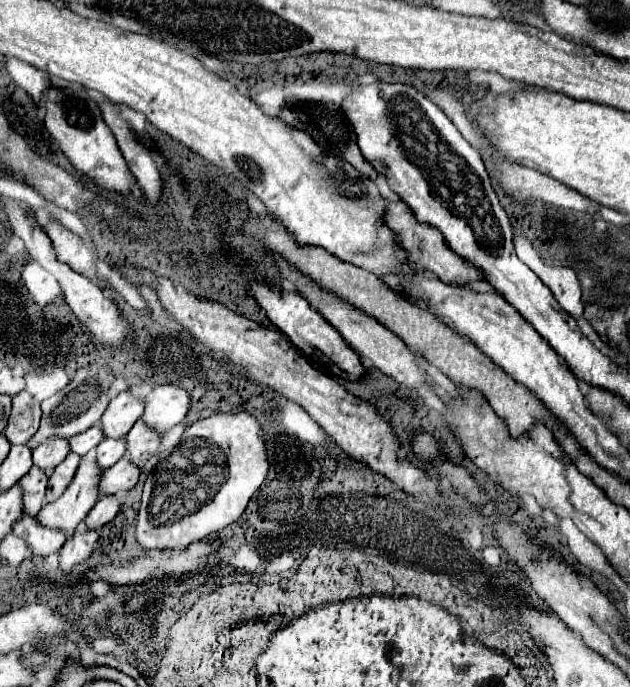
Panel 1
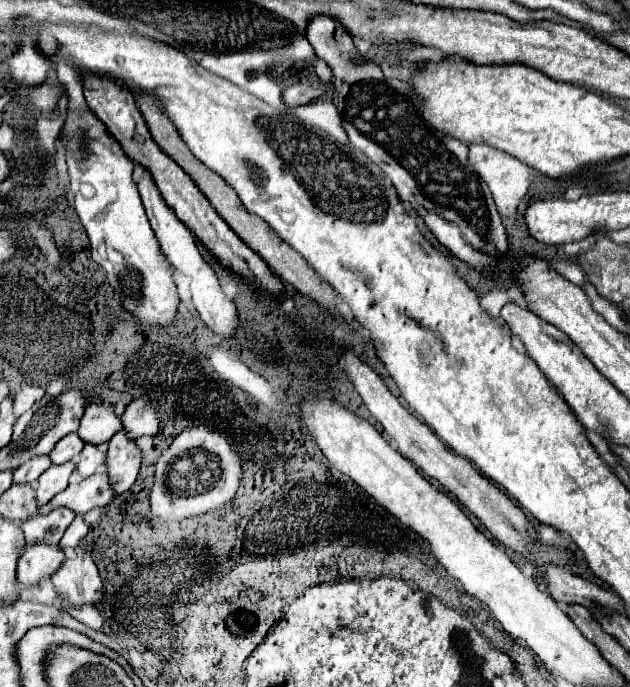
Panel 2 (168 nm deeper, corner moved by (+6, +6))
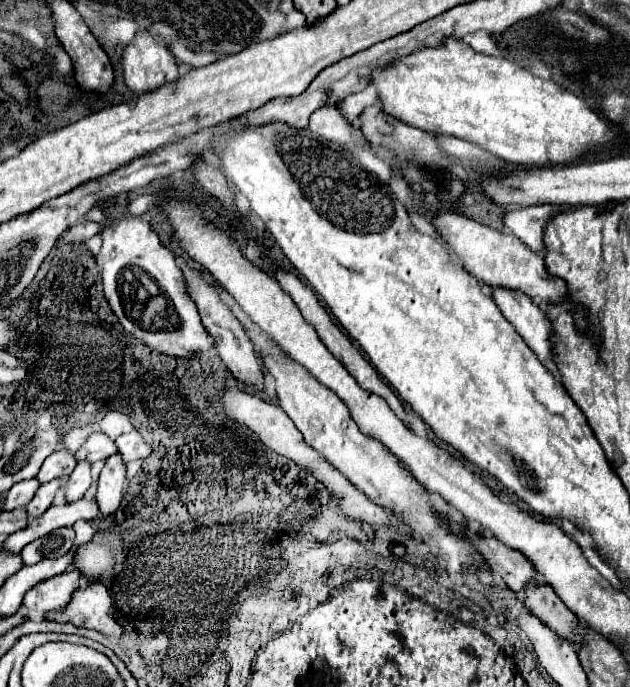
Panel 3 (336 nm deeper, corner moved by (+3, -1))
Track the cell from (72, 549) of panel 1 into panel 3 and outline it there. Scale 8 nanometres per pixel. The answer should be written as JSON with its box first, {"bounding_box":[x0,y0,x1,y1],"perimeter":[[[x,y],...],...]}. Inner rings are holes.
{"bounding_box":[45,582,121,636],"perimeter":[[[99,582],[83,584],[79,590],[75,590],[71,602],[63,610],[47,612],[45,618],[93,628],[99,630],[101,634],[121,636],[121,626],[115,620],[111,596],[107,588]]]}

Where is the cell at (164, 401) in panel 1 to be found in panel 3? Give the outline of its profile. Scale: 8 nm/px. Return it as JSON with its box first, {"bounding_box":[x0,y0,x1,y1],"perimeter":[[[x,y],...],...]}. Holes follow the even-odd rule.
{"bounding_box":[117,430,151,462],"perimeter":[[[131,430],[127,434],[121,434],[117,440],[119,454],[123,456],[123,462],[131,462],[137,458],[147,458],[151,454],[151,446],[141,438],[139,430]]]}

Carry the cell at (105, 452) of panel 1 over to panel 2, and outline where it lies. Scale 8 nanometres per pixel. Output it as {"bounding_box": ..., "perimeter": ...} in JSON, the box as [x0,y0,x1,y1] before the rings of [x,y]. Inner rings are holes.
{"bounding_box":[78,445,104,479],"perimeter":[[[84,445],[82,453],[80,453],[80,463],[78,463],[78,473],[82,479],[94,475],[102,465],[104,465],[104,453],[100,451],[98,445]]]}

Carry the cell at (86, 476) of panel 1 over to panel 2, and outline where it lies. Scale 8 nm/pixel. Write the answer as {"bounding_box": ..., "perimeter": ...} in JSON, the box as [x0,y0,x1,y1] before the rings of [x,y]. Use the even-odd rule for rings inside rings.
{"bounding_box":[22,507,76,545],"perimeter":[[[60,507],[48,515],[40,515],[36,519],[32,517],[28,521],[24,521],[22,531],[26,535],[26,543],[32,545],[34,541],[38,541],[38,543],[46,543],[46,545],[58,545],[74,517],[76,515],[72,511],[66,511],[66,507]]]}

